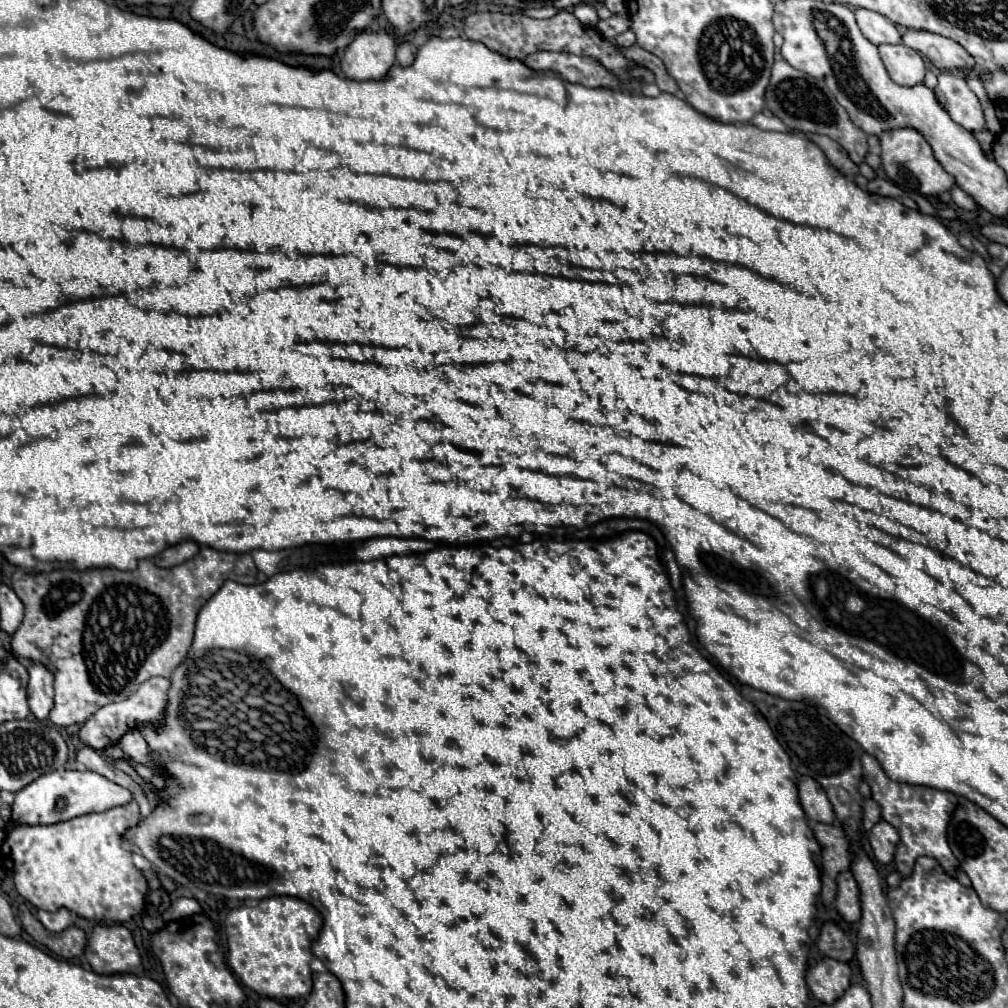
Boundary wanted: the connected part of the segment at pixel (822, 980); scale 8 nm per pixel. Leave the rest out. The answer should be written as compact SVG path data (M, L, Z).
M821 959L813 969L807 971L807 987L813 997L821 1003L835 1003L849 987L851 969L847 963L835 959Z

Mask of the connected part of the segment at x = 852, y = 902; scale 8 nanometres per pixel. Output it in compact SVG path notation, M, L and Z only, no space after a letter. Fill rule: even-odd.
M851 871L841 873L837 877L837 901L835 907L839 915L847 921L853 923L861 917L861 907L859 907L859 887L851 875Z

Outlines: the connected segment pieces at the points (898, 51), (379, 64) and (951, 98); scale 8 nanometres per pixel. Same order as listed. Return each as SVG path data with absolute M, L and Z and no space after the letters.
M879 45L881 61L889 77L903 87L913 87L925 79L923 57L905 45Z
M385 31L359 33L341 59L341 71L355 81L383 81L395 63L395 43Z
M941 71L937 75L937 83L939 85L935 87L935 97L955 123L965 127L967 131L985 129L985 119L979 99L967 87L965 79L959 77L959 73Z

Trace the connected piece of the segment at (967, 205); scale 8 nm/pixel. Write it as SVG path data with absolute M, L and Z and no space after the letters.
M955 186L950 190L951 199L953 199L953 203L961 209L967 209L967 211L973 211L973 209L977 209L977 203L975 203L975 199L973 197L966 194L959 187Z

